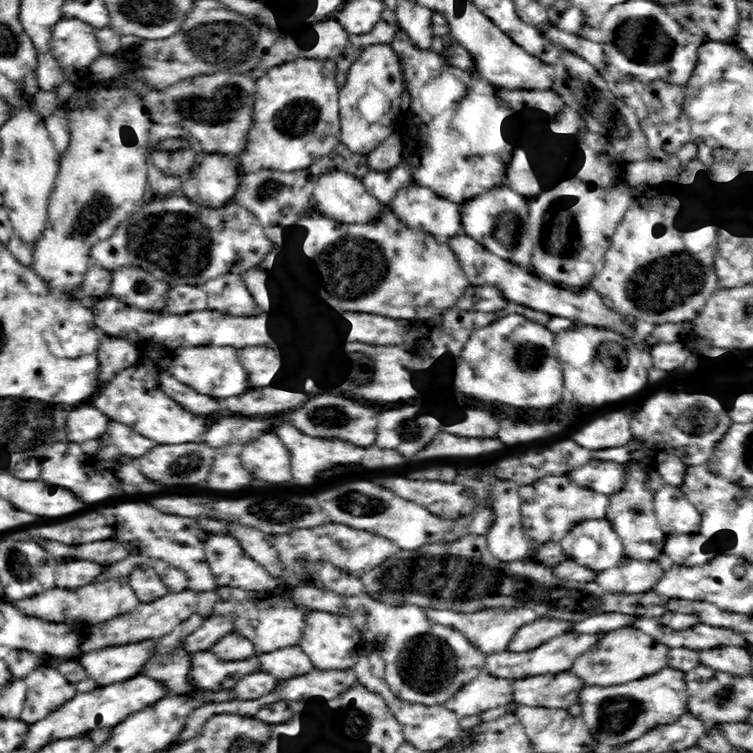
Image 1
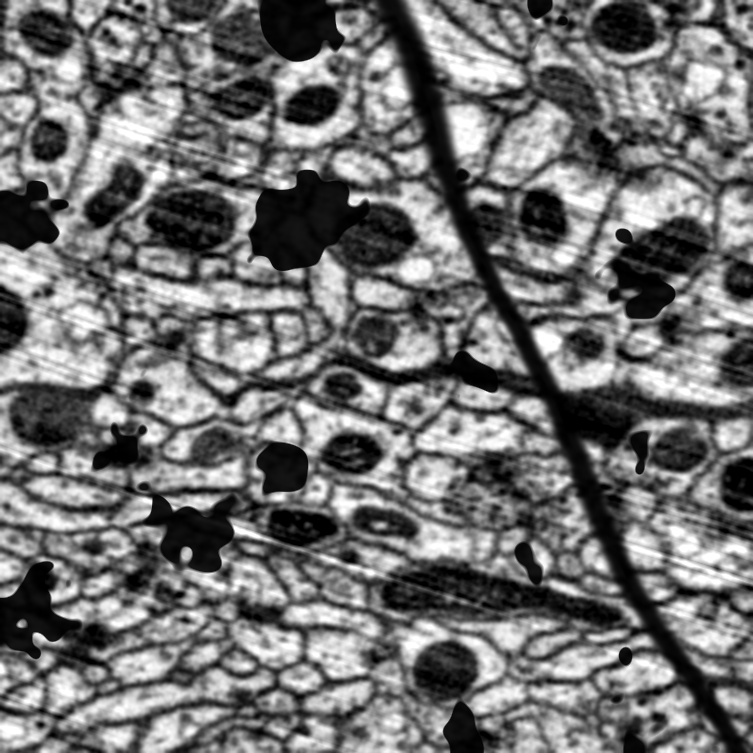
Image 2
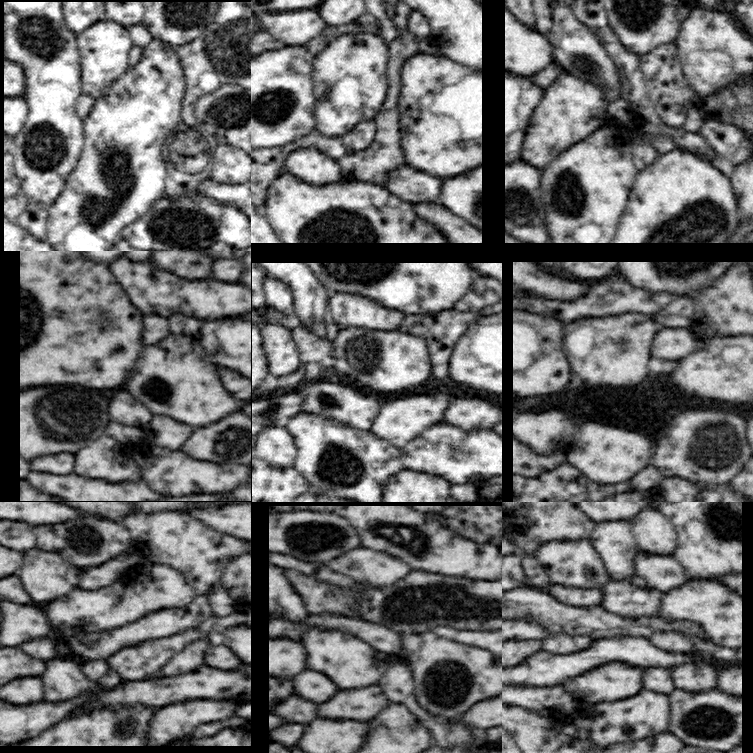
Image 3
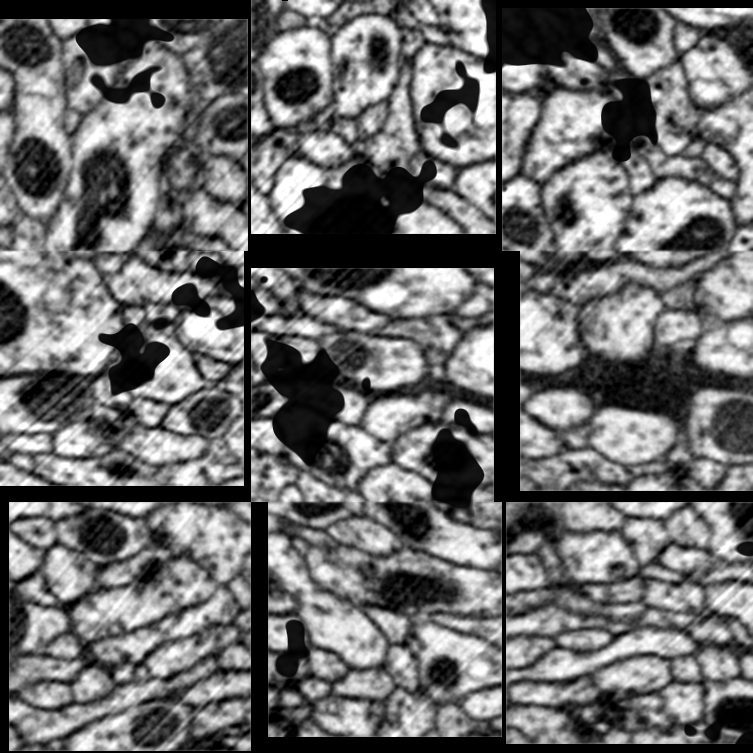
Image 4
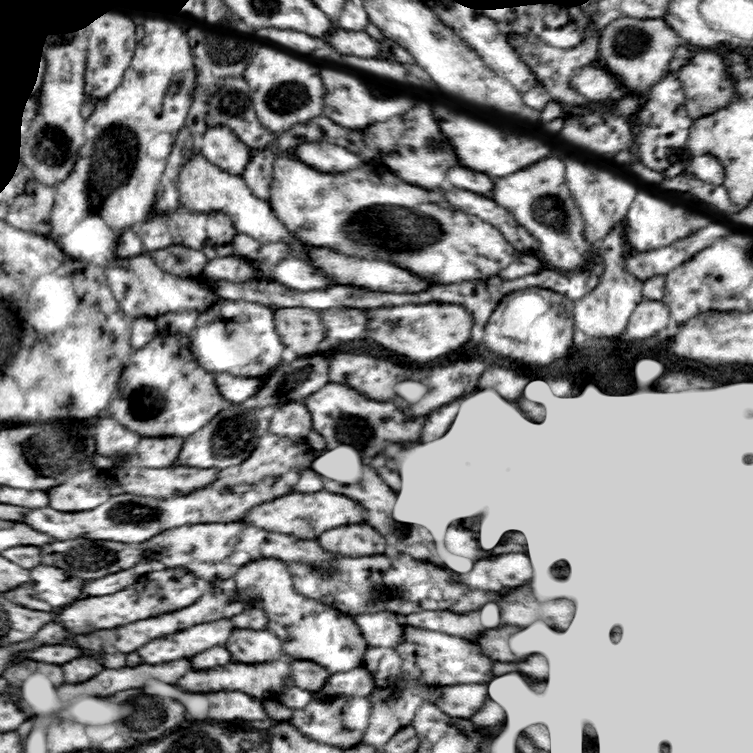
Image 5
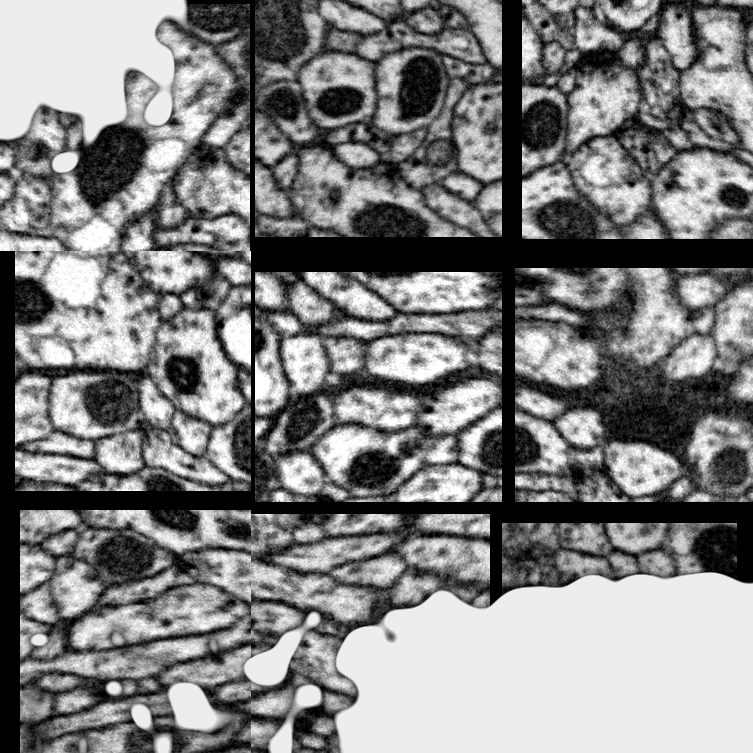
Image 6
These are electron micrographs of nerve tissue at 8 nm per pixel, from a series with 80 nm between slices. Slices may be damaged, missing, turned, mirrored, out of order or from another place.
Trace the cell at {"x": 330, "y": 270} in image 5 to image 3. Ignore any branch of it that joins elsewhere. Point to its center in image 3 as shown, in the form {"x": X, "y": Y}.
{"x": 348, "y": 309}

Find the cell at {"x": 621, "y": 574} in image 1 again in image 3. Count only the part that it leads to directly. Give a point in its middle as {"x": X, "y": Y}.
{"x": 623, "y": 599}

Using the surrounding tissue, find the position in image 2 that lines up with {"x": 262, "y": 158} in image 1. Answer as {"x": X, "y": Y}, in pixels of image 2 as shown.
{"x": 277, "y": 142}

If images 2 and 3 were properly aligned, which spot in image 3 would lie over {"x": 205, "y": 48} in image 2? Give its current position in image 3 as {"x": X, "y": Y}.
{"x": 192, "y": 57}

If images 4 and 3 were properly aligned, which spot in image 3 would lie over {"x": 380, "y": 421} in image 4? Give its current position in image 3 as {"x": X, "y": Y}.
{"x": 396, "y": 423}

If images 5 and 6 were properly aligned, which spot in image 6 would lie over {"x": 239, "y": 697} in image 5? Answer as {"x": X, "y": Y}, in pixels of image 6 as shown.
{"x": 252, "y": 726}

